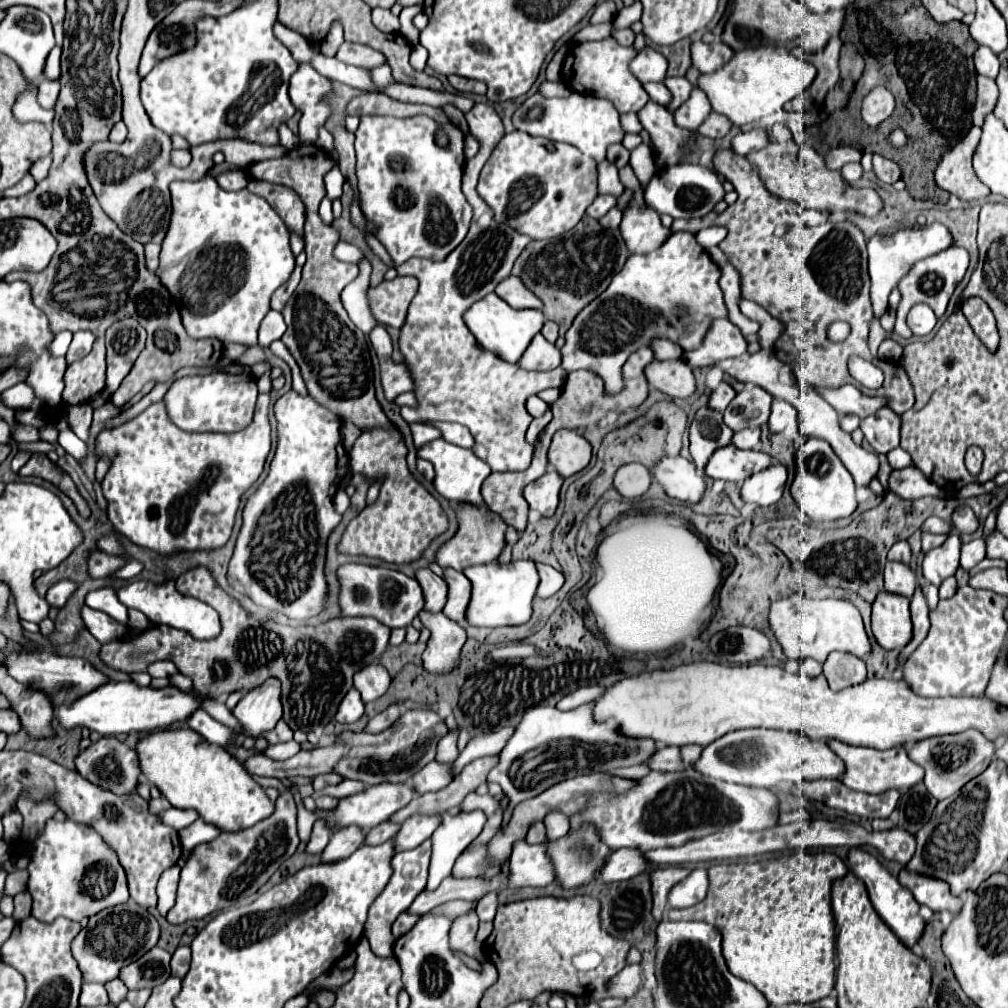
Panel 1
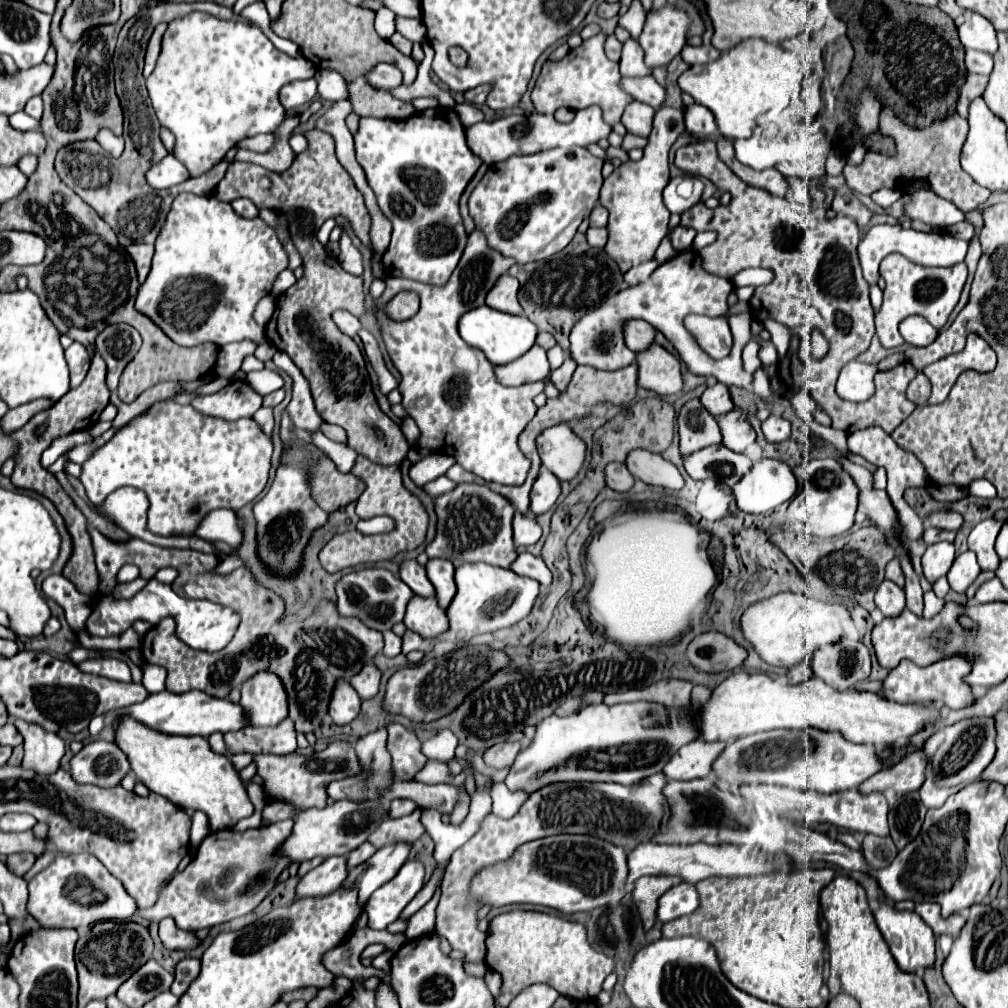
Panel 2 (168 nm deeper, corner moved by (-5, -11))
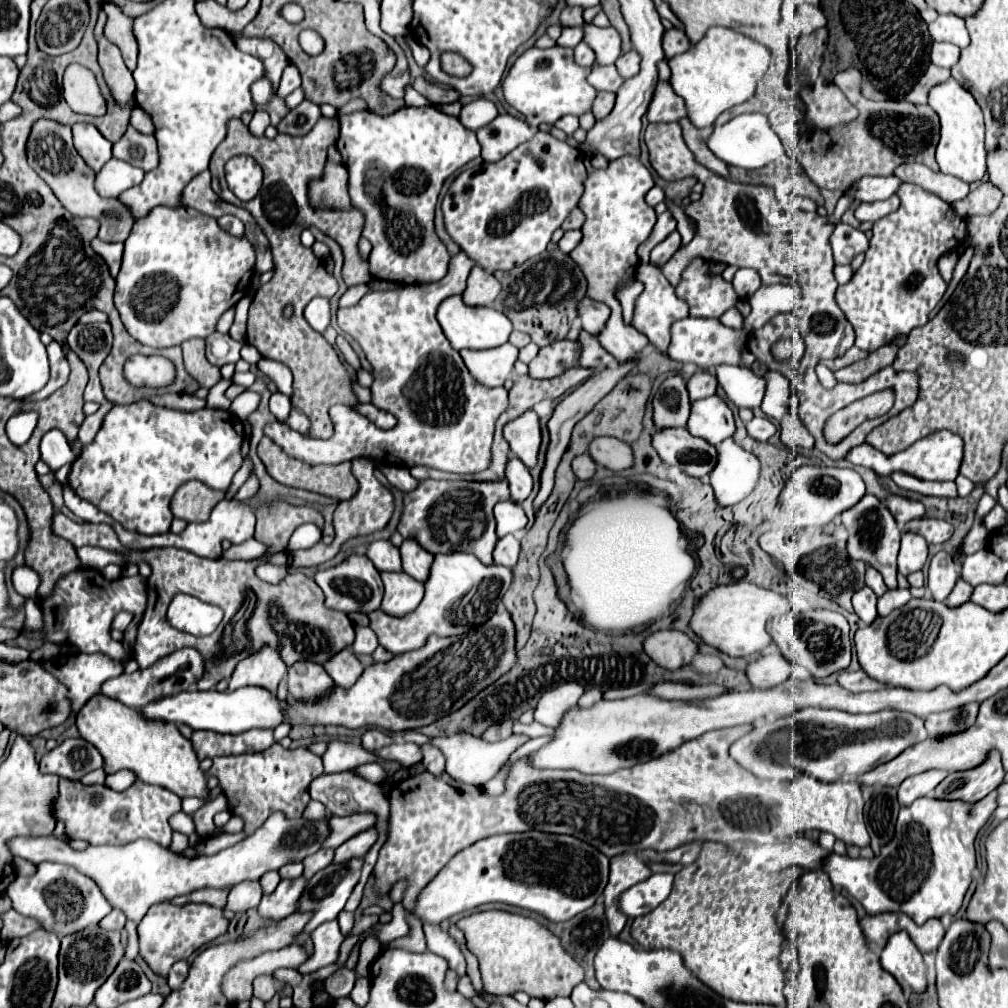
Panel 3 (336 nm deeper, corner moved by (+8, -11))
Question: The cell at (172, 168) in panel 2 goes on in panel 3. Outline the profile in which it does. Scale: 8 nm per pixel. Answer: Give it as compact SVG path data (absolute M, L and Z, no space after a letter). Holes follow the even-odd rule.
M111 158L99 172L97 172L97 192L105 198L113 198L123 194L127 188L137 186L145 176L145 170L135 168L127 162L119 162Z

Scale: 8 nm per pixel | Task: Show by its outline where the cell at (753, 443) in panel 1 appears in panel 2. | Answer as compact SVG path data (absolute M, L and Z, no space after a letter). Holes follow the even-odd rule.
M738 406L732 408L732 412L716 418L722 430L722 444L732 452L744 452L746 446L756 442L756 432L746 418L746 410Z

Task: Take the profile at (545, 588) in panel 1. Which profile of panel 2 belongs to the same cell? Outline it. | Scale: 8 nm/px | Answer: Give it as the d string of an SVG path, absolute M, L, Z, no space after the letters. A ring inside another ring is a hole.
M522 552L518 554L518 558L512 562L512 572L516 572L518 576L528 576L538 580L540 584L548 586L552 582L552 572L548 570L548 566L544 564L544 560L540 556L534 556L530 552Z

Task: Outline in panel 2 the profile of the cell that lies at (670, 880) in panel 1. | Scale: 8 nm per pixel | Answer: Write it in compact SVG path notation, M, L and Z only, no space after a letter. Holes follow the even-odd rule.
M642 876L636 880L632 890L632 902L636 904L644 930L650 930L656 920L656 902L658 896L664 894L668 888L680 884L678 876Z

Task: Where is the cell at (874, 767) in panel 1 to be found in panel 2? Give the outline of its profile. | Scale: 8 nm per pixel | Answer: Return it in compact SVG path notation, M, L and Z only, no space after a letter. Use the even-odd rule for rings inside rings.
M922 750L908 754L906 758L902 758L898 764L894 764L888 770L880 770L874 776L870 776L868 780L864 780L858 790L862 794L870 794L870 792L882 792L886 788L892 788L896 794L906 794L906 792L914 792L922 786L924 782L924 770L926 770L928 758Z

